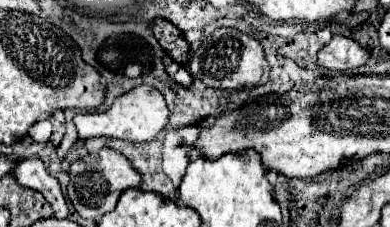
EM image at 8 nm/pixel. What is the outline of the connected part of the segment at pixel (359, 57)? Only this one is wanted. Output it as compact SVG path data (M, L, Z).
M334 35L328 45L318 51L318 65L334 71L350 71L368 61L368 53L354 41L342 35Z

